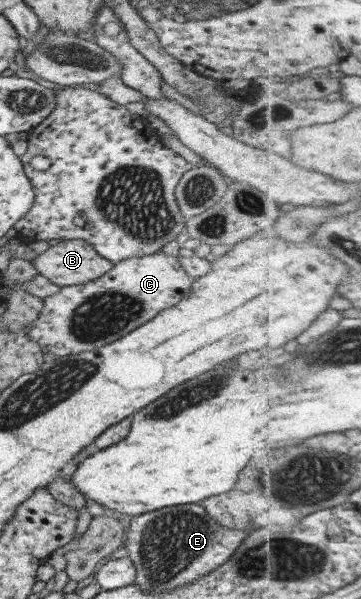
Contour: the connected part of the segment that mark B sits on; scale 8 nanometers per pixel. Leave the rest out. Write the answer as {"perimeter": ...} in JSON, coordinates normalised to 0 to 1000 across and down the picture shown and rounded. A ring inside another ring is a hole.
{"perimeter":[[[222,397],[166,399],[122,421],[100,424],[86,439],[105,457],[166,481],[238,474],[316,442],[277,429],[247,406]]]}

